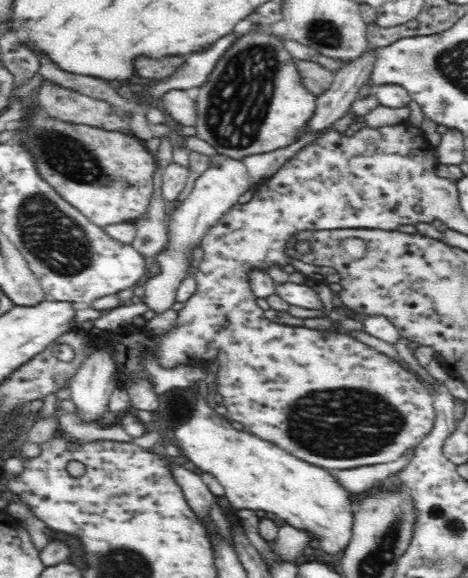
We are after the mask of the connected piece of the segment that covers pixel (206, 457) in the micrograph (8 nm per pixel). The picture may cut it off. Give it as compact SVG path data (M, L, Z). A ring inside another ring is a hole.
M204 387L197 398L192 416L175 429L175 437L188 460L194 462L203 473L212 474L224 488L227 500L237 509L264 510L272 517L286 520L299 530L314 530L318 534L316 538L322 542L320 548L330 554L348 546L352 539L354 516L350 512L350 496L344 492L345 487L326 470L296 458L278 446L272 446L273 443L262 440L251 432L234 428L231 420L226 419L208 403Z

